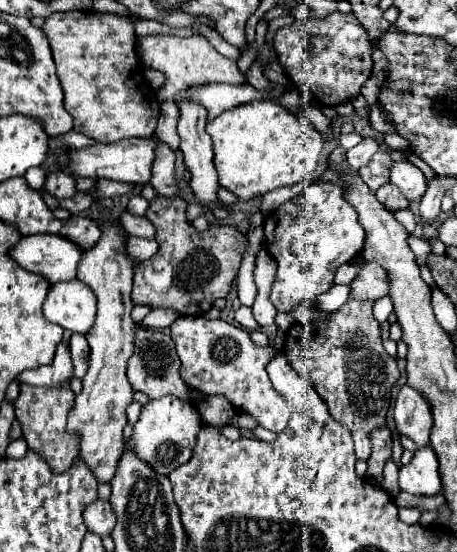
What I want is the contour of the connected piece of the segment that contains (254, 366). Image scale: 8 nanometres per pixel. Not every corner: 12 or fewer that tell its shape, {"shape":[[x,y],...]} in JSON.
{"shape":[[203,316],[170,331],[181,376],[281,432],[291,410],[265,370],[277,354]]}

